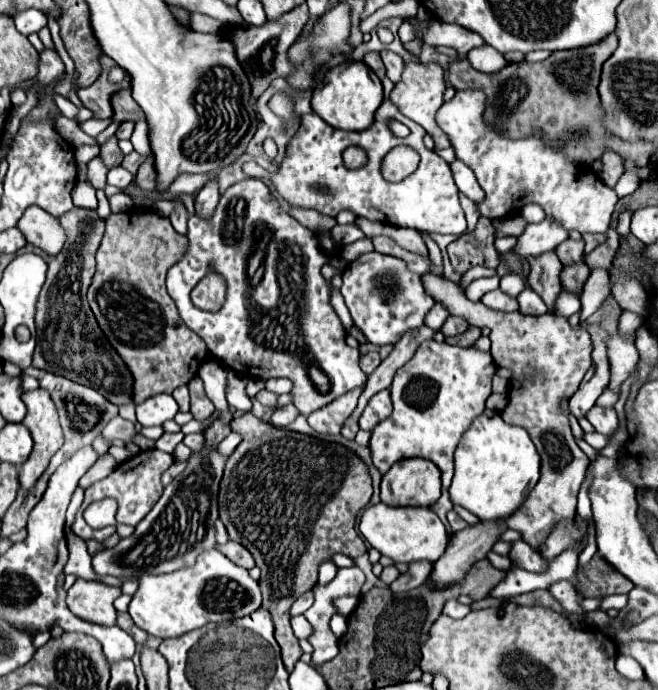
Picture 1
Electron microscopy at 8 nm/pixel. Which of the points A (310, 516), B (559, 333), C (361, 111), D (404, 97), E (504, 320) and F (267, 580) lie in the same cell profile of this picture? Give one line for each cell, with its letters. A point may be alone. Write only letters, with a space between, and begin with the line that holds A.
A F
B E
C
D

